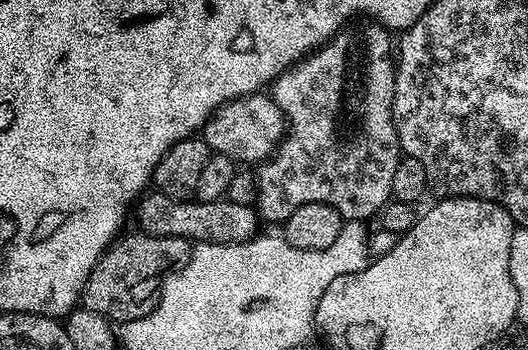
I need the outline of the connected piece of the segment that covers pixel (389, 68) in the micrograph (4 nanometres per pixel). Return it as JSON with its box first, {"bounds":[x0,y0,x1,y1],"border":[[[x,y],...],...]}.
{"bounds":[255,22,402,222],"border":[[[353,22],[341,29],[315,52],[304,56],[281,73],[271,85],[273,101],[287,121],[287,135],[277,151],[256,169],[255,207],[262,221],[284,222],[299,206],[323,202],[341,215],[342,221],[369,219],[389,203],[395,166],[402,158],[401,143],[393,125],[395,56],[389,53],[390,33],[376,22]]]}

